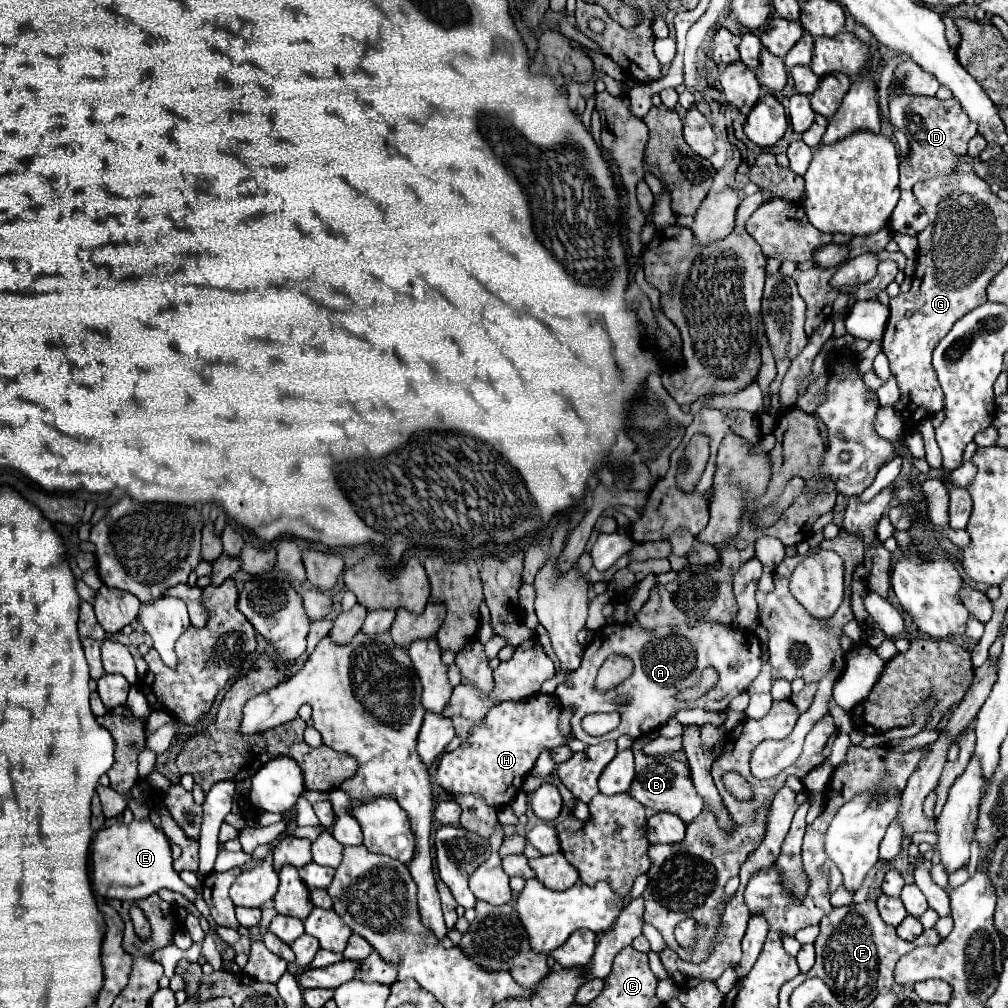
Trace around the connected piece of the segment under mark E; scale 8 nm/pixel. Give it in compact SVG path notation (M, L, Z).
M150 818L132 820L132 824L110 824L102 828L92 840L92 882L94 890L106 898L140 900L162 888L168 888L194 902L194 888L190 888L178 876L178 872L172 868L172 862L172 848L166 834L158 830Z

